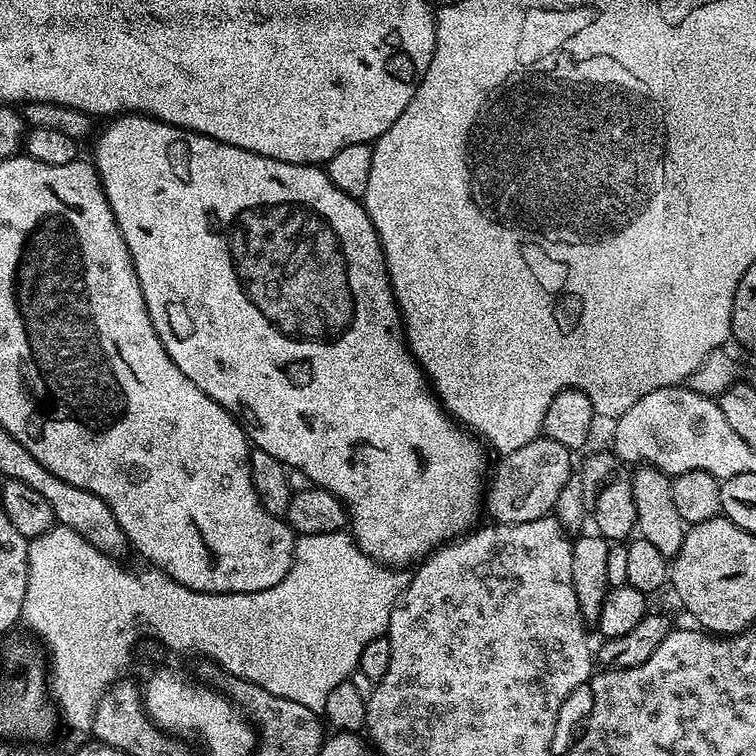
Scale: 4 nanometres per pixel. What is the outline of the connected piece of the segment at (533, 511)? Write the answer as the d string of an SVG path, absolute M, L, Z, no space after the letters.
M543 434L526 442L519 450L507 453L496 468L496 481L486 488L486 512L498 524L534 522L549 515L558 502L562 486L574 475L573 453L559 442Z

